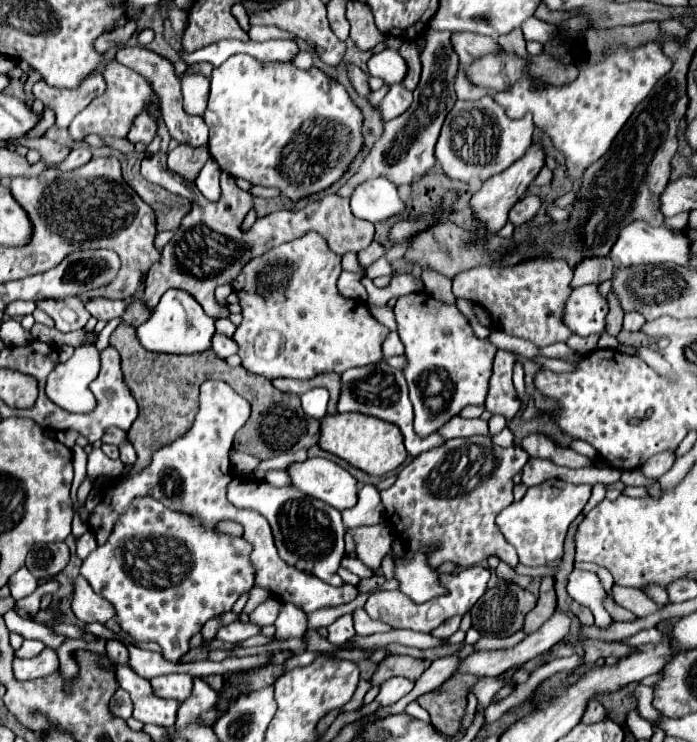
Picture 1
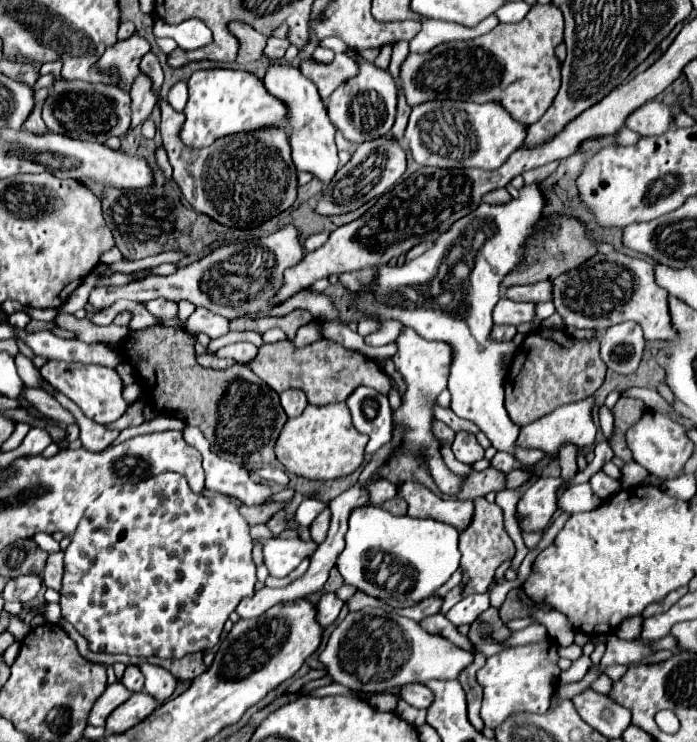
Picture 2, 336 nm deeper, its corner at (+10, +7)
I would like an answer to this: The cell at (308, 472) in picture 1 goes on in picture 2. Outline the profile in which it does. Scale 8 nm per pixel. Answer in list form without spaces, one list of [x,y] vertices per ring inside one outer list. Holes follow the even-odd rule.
[[[358,506],[350,512],[346,548],[336,562],[344,582],[354,584],[358,590],[376,596],[392,598],[398,602],[420,602],[432,596],[440,586],[444,586],[450,576],[460,566],[460,548],[458,548],[458,530],[450,524],[438,520],[420,520],[410,516],[392,516],[390,512],[376,506]]]

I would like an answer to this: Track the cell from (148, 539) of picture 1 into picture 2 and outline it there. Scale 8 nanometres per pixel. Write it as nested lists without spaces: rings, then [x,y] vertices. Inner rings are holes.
[[[164,472],[150,480],[142,480],[138,484],[122,484],[100,494],[92,506],[86,510],[76,534],[72,536],[72,544],[64,550],[64,578],[60,590],[60,606],[62,616],[90,642],[90,650],[108,652],[108,654],[128,654],[128,656],[158,656],[158,658],[182,658],[182,654],[210,650],[218,644],[222,626],[228,616],[234,612],[238,602],[250,594],[254,594],[256,584],[256,566],[252,560],[252,538],[246,520],[238,514],[238,506],[220,494],[194,494],[188,486],[188,480],[178,472]]]

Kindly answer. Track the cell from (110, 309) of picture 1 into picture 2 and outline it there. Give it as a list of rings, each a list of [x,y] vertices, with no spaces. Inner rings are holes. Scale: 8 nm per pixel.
[[[288,224],[258,240],[232,242],[232,244],[218,246],[202,260],[180,268],[172,276],[148,276],[128,286],[94,288],[88,302],[96,310],[102,310],[120,298],[148,302],[162,296],[174,302],[190,300],[194,306],[208,308],[210,312],[224,318],[236,318],[250,312],[270,312],[274,308],[272,298],[282,288],[284,270],[290,266],[296,266],[302,258],[304,258],[304,248],[298,240],[298,230],[292,224]]]

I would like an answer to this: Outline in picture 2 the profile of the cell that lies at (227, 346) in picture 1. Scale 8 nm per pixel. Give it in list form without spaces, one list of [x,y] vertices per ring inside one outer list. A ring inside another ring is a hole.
[[[236,342],[236,344],[230,344],[230,346],[224,346],[216,352],[218,358],[234,358],[236,362],[240,364],[246,364],[250,362],[250,358],[254,358],[256,354],[256,346],[250,344],[250,342]]]

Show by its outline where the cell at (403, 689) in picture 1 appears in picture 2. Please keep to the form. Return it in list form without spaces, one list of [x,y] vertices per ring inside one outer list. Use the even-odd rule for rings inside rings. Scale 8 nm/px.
[[[404,684],[400,688],[400,696],[414,708],[428,708],[434,694],[424,684]]]

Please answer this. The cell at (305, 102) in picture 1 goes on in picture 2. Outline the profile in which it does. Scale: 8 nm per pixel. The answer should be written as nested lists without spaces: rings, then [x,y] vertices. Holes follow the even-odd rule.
[[[196,70],[188,80],[188,92],[190,98],[184,108],[186,122],[180,130],[180,140],[190,148],[206,148],[214,140],[230,134],[280,126],[288,114],[288,106],[272,96],[256,74],[246,70]]]

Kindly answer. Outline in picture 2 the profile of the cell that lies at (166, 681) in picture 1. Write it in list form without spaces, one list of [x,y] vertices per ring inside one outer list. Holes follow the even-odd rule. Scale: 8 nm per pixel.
[[[122,682],[110,684],[106,688],[106,692],[102,694],[102,698],[98,698],[98,702],[94,704],[94,710],[90,712],[90,724],[92,726],[104,726],[106,718],[110,716],[110,712],[116,710],[130,696],[132,696],[132,692],[126,690],[126,686],[122,686]]]

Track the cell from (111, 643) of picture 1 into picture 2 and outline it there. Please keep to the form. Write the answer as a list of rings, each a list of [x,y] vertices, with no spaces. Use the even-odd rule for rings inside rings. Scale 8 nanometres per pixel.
[[[128,664],[126,672],[122,676],[122,684],[132,690],[132,692],[140,692],[144,688],[144,674],[136,664]]]

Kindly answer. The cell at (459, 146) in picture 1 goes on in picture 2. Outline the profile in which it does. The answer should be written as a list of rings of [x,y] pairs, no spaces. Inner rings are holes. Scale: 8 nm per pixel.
[[[432,100],[412,108],[410,122],[404,134],[412,158],[420,166],[436,168],[480,168],[496,170],[522,144],[526,126],[514,120],[498,102],[460,102],[460,100]],[[462,110],[468,118],[468,128],[462,128]]]

